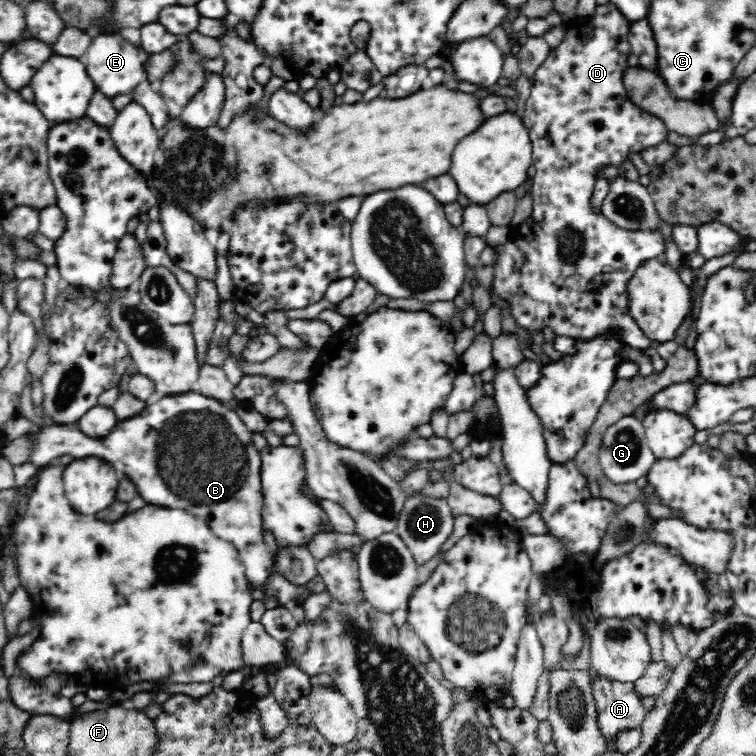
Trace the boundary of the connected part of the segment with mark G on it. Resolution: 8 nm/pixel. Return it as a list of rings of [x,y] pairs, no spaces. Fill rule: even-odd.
[[[633,414],[622,416],[620,420],[616,420],[614,424],[610,424],[602,432],[598,462],[606,478],[610,479],[613,483],[620,485],[632,483],[640,477],[646,476],[655,460],[656,457],[647,443],[642,421]]]

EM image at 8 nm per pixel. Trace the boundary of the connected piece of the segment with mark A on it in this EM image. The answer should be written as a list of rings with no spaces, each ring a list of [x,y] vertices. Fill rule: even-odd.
[[[596,676],[592,690],[598,727],[609,746],[625,730],[641,726],[647,717],[643,697],[633,683],[621,683]]]

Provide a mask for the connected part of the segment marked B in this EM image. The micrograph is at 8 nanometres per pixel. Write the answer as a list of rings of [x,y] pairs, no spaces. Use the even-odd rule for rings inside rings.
[[[192,390],[190,392],[184,392],[184,394],[172,394],[161,397],[154,402],[147,404],[137,415],[130,417],[129,419],[120,422],[112,434],[104,436],[102,440],[98,438],[88,438],[86,434],[82,434],[80,430],[74,430],[74,428],[68,428],[68,424],[53,424],[45,426],[36,432],[34,432],[33,445],[31,448],[31,454],[28,461],[33,463],[33,465],[42,469],[43,467],[49,466],[50,460],[53,458],[58,458],[58,456],[70,455],[74,458],[82,459],[86,456],[98,456],[102,460],[108,460],[111,466],[114,466],[114,469],[123,478],[130,478],[134,481],[136,485],[137,492],[140,494],[147,504],[157,504],[158,506],[166,506],[166,508],[182,508],[182,510],[198,510],[200,518],[204,518],[208,522],[208,526],[214,530],[214,534],[222,540],[228,540],[232,543],[232,546],[236,546],[236,550],[242,556],[242,563],[245,569],[246,579],[249,581],[249,588],[254,590],[261,586],[269,576],[269,573],[273,570],[273,555],[270,554],[270,551],[266,549],[266,545],[263,539],[263,498],[262,498],[262,487],[260,480],[260,451],[256,449],[253,443],[253,432],[248,430],[244,421],[238,416],[234,410],[230,409],[230,405],[219,400],[208,398],[203,394]]]

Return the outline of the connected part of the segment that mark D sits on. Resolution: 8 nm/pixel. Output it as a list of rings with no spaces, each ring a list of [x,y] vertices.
[[[597,5],[589,17],[568,20],[565,38],[540,65],[531,80],[531,94],[522,113],[524,127],[532,144],[532,166],[536,174],[532,184],[532,216],[512,228],[508,240],[492,244],[496,251],[492,296],[510,304],[510,314],[519,328],[541,332],[550,329],[558,336],[568,336],[575,343],[593,341],[596,337],[612,335],[616,341],[649,351],[652,339],[636,324],[629,311],[627,284],[644,260],[663,258],[665,239],[659,232],[625,230],[613,224],[591,203],[598,170],[604,166],[620,166],[630,154],[640,154],[665,142],[668,128],[664,122],[632,103],[624,85],[628,54],[630,23],[616,5]]]

